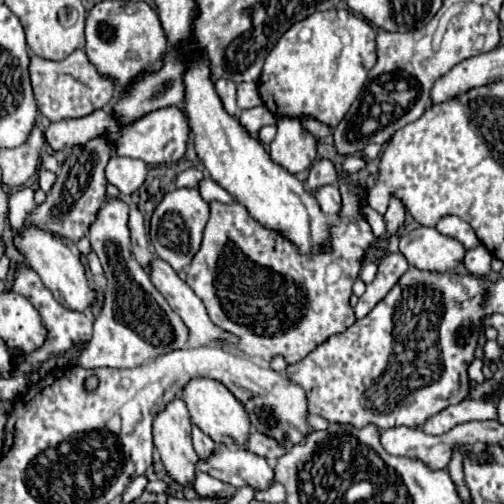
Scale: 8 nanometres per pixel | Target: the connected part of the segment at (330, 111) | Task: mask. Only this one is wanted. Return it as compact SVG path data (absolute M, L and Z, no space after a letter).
M346 9L316 11L316 15L294 23L268 53L258 79L258 93L276 117L314 117L336 127L360 93L360 87L364 87L364 79L374 63L376 31L368 21Z

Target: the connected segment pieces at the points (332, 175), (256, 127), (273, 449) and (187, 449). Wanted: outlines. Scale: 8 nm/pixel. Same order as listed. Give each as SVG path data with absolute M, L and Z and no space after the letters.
M322 159L322 161L318 161L316 165L312 165L310 175L308 175L308 179L306 179L306 189L308 189L308 191L316 191L316 189L320 189L320 187L324 187L324 185L332 185L332 183L336 183L336 181L338 181L338 171L336 171L336 167L334 167L328 159Z
M260 105L260 107L254 107L254 109L246 109L246 111L242 111L242 115L240 115L240 125L256 139L258 137L258 131L264 127L264 125L274 125L278 119L264 107L264 105Z
M260 433L250 435L246 449L260 457L266 457L268 461L274 461L286 453L286 447L280 445L278 439L268 439L268 435L260 435Z
M176 397L172 399L154 419L152 425L152 433L154 433L154 445L160 451L160 459L168 471L168 475L172 479L176 479L178 483L192 483L196 479L196 461L198 455L192 447L192 439L190 439L190 429L192 429L192 421L186 409L186 403Z

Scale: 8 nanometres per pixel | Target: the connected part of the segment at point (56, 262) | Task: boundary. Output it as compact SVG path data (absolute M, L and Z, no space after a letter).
M24 227L22 237L14 237L14 243L26 257L28 265L40 275L42 283L52 291L52 295L56 297L58 303L62 303L64 307L74 309L74 311L86 311L94 305L96 293L88 285L84 265L60 237L54 237L52 233L46 233L36 227Z

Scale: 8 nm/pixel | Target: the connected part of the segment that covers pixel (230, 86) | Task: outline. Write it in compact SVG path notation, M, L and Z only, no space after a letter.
M218 79L218 81L214 83L214 87L216 87L218 97L222 99L224 109L226 109L232 117L236 117L236 115L240 113L238 107L236 107L236 85L234 85L232 81L228 81L228 79Z

